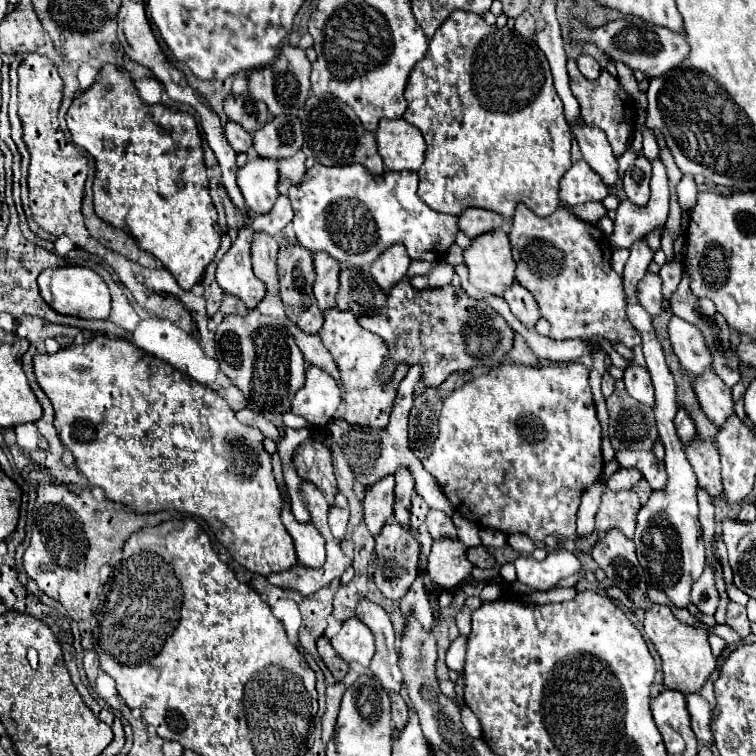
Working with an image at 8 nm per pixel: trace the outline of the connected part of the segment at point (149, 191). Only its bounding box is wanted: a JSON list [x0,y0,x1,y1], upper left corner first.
[66,64,220,290]

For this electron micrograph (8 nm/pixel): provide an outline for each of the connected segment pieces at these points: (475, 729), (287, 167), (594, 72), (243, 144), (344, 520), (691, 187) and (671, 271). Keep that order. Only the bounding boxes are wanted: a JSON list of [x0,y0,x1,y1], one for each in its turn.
[[461,706,482,738],[278,152,306,194],[576,54,600,80],[224,122,252,152],[328,494,348,540],[678,176,696,208],[660,260,682,300]]

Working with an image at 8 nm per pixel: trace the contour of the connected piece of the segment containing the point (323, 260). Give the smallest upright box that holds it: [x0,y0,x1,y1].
[314,252,340,310]

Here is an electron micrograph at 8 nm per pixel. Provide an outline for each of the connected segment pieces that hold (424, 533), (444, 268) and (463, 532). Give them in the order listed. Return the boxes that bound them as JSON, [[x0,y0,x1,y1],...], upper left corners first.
[[418,524,434,556],[410,262,454,288],[452,512,482,548]]

